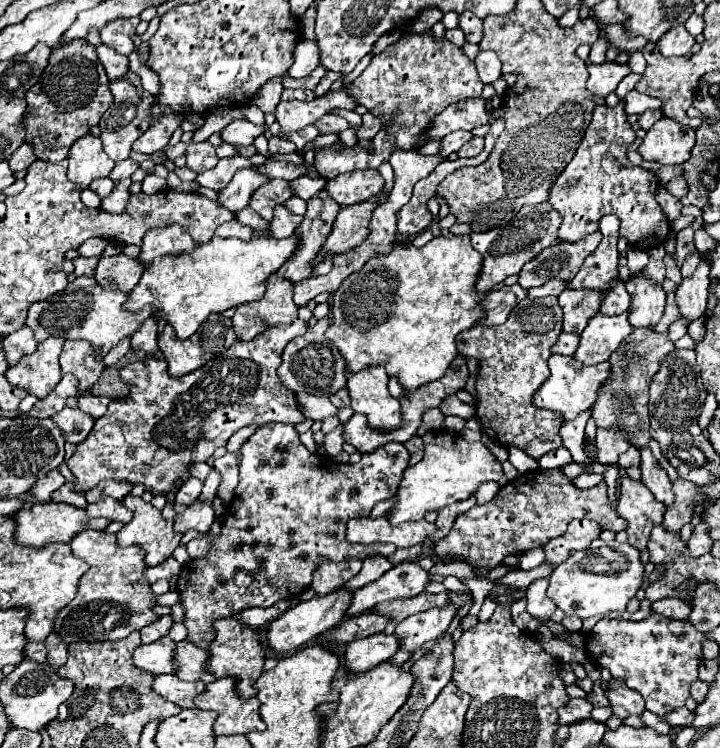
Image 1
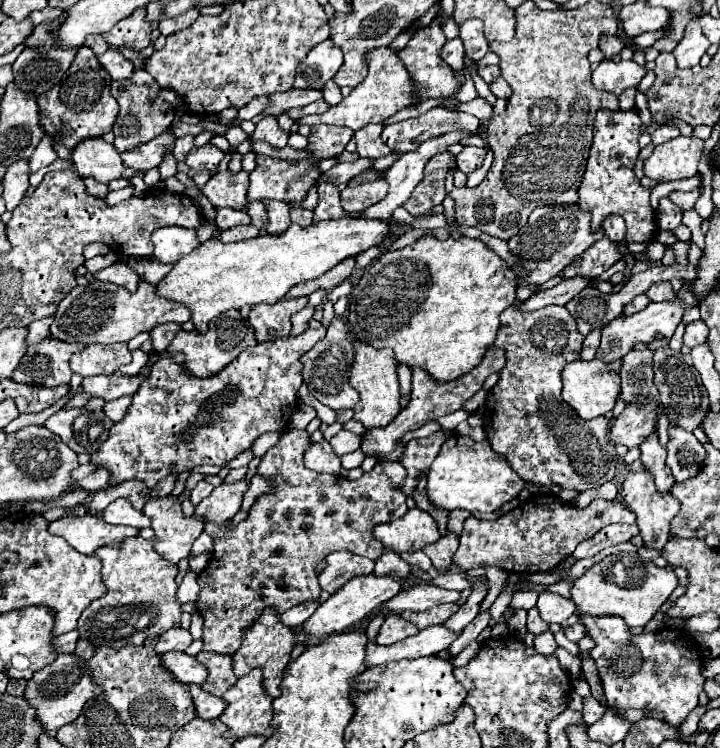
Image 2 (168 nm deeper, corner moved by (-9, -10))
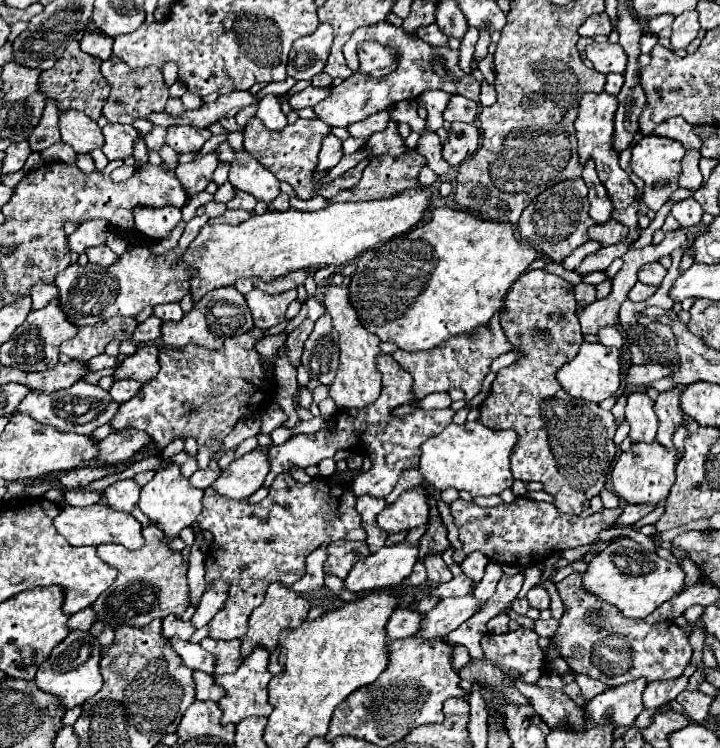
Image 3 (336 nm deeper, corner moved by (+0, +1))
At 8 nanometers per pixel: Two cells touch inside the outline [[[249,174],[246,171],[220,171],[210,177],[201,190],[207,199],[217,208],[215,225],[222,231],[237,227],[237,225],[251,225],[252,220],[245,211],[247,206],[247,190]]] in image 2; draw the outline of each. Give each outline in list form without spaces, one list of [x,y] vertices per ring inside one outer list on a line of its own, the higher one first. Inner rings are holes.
[[[220,171],[210,177],[201,190],[216,208],[243,209],[247,206],[249,174],[246,171]]]
[[[217,208],[215,225],[222,231],[237,227],[237,225],[251,225],[252,220],[243,209]]]

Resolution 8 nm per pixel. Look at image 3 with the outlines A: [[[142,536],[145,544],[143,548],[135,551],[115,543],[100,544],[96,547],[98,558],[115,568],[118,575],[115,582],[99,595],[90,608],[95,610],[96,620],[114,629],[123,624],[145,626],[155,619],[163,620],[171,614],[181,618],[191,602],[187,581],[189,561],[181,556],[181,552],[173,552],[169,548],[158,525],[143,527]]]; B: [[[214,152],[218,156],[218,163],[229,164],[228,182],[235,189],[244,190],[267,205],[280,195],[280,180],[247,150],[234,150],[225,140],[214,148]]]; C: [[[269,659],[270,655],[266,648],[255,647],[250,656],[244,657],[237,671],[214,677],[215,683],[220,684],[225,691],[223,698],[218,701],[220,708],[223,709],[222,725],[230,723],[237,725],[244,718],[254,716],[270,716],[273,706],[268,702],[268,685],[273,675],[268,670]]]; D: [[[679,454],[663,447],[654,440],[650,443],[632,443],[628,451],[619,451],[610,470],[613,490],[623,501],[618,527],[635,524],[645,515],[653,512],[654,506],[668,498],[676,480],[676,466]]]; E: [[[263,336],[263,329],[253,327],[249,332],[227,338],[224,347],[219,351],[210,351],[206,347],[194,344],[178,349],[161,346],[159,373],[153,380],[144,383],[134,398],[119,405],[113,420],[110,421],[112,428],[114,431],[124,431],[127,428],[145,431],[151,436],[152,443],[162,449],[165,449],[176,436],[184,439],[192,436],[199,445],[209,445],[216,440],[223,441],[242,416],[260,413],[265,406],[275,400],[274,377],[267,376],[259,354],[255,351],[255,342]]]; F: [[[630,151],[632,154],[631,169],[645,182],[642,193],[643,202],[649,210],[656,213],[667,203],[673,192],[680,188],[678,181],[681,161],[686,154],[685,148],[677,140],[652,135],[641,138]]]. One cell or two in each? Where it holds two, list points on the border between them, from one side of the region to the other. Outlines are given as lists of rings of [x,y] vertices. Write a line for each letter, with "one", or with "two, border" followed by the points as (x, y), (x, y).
A: one
B: one
C: one
D: two, border (623, 503), (650, 503), (653, 506)
E: one
F: one

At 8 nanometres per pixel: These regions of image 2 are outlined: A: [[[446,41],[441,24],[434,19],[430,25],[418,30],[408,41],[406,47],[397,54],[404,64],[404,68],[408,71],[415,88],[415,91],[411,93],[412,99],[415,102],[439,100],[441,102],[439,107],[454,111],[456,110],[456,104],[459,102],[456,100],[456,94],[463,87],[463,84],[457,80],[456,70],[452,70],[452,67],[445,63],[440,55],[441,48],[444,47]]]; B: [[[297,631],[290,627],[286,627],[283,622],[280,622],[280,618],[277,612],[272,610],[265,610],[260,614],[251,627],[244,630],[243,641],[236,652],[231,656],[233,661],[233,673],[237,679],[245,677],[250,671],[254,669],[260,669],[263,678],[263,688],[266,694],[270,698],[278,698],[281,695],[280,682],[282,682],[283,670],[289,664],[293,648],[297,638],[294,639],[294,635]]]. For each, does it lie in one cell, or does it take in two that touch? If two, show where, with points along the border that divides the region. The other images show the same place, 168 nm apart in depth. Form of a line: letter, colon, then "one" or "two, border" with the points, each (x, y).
A: one
B: one

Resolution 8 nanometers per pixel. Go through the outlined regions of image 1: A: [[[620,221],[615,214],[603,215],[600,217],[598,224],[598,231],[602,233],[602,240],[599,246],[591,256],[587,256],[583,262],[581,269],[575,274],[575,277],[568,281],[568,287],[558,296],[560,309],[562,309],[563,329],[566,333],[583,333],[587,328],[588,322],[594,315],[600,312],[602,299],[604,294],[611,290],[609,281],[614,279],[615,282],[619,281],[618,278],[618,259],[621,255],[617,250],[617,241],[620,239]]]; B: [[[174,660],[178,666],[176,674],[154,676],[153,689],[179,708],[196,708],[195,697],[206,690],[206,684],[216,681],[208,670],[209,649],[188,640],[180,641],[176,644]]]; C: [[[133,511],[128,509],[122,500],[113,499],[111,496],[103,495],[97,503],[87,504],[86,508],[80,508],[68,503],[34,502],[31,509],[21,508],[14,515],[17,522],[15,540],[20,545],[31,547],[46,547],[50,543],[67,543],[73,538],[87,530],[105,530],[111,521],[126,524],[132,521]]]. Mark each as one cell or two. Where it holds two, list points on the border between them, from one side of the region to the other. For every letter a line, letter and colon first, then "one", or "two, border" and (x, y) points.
A: two, border (610, 287), (588, 287), (567, 288)
B: two, border (176, 673), (182, 680), (200, 680), (205, 684)
C: two, border (86, 508), (85, 512), (88, 516), (106, 517), (112, 520)

